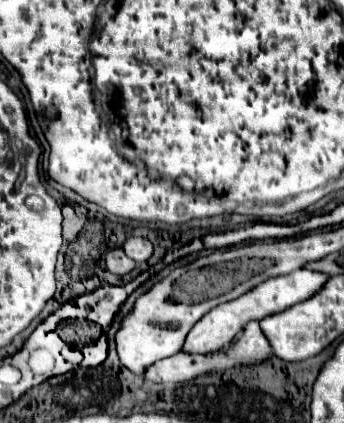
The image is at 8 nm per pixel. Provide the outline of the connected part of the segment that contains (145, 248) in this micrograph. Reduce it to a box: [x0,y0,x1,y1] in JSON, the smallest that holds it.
[123,238,153,262]

